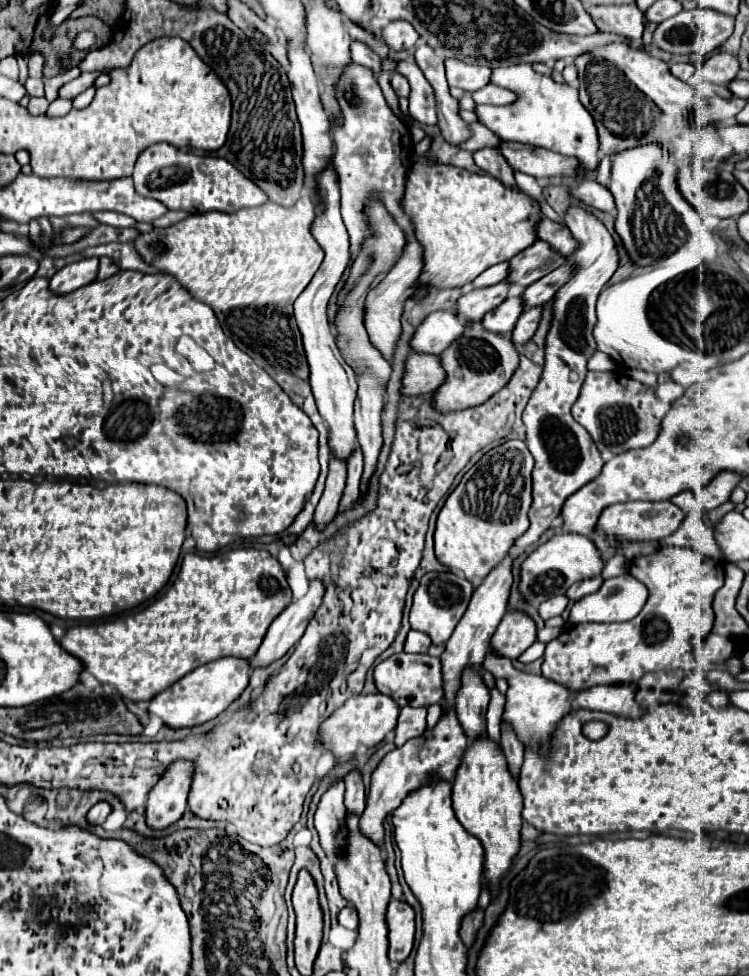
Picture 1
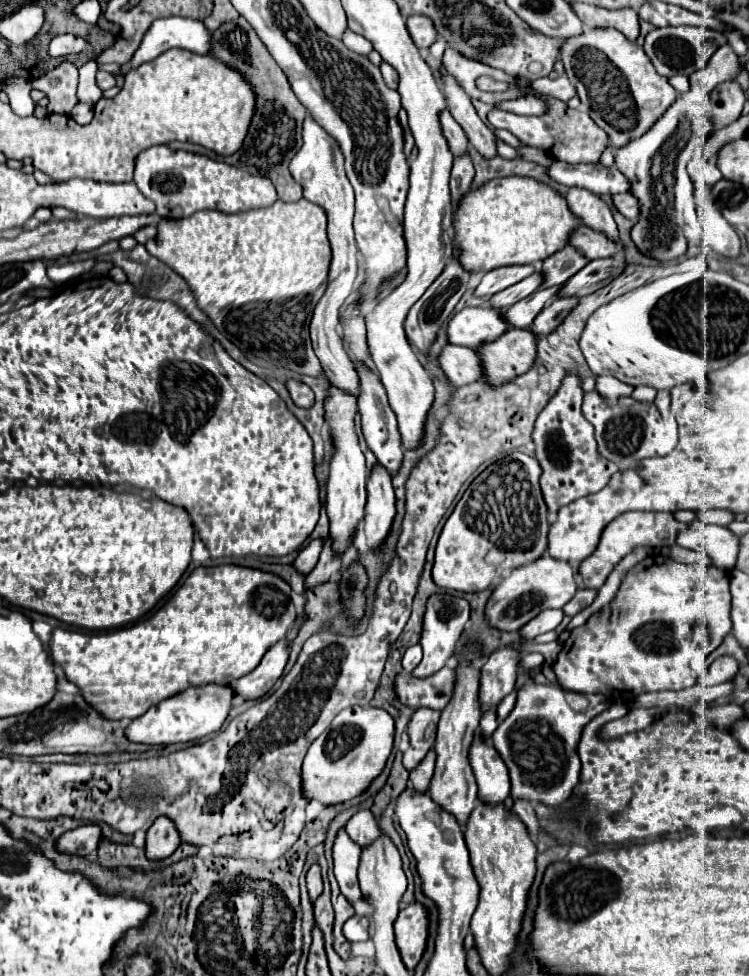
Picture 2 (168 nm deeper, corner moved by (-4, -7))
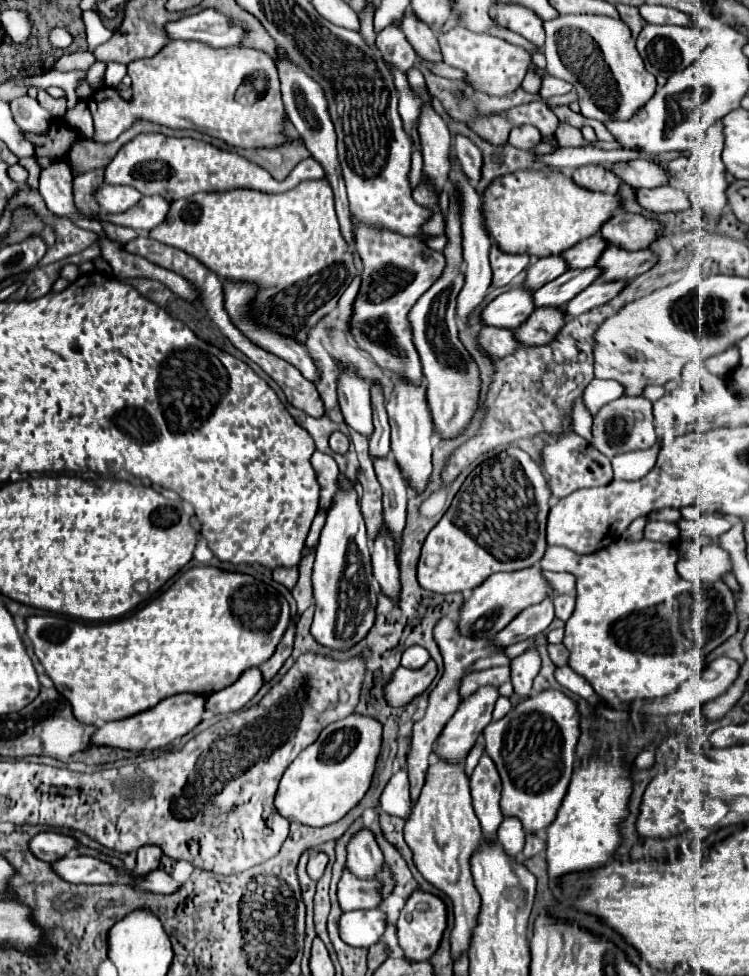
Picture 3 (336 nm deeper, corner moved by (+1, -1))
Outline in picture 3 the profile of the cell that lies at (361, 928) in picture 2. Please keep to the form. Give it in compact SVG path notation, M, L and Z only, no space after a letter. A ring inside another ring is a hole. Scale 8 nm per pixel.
M361 909L341 915L339 935L347 945L371 947L387 929L387 915L379 909Z

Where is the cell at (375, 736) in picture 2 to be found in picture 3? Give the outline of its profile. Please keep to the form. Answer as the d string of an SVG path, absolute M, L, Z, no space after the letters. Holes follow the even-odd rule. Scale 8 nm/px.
M351 713L327 725L311 747L287 767L275 795L277 811L289 821L323 827L339 821L367 793L381 753L381 723L375 717Z

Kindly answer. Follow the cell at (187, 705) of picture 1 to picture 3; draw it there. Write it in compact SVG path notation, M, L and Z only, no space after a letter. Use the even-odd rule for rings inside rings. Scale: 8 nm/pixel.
M181 693L175 697L167 697L155 705L155 709L149 709L147 713L135 713L135 717L125 717L123 721L111 721L97 729L93 735L95 745L111 745L121 749L159 749L169 745L173 739L179 739L193 731L205 713L205 697L199 697L195 693Z

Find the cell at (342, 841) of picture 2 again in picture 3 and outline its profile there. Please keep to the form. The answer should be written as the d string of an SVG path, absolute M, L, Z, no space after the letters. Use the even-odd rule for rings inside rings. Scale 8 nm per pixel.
M343 867L343 875L339 879L337 887L339 905L343 911L355 911L355 909L373 909L379 905L381 897L377 895L377 883L371 881L359 881L351 871Z

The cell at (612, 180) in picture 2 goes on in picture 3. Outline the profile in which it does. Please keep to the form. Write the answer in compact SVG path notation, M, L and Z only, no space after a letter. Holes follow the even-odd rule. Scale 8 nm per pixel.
M633 159L625 163L613 163L611 165L613 173L619 173L619 179L635 189L639 187L659 187L667 185L669 175L653 161L647 159Z

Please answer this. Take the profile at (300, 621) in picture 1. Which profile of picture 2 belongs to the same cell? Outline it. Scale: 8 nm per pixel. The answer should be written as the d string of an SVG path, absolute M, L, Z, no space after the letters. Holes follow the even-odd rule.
M286 641L270 647L268 653L264 655L264 659L260 661L260 665L252 673L248 673L232 683L236 703L258 699L258 697L266 695L272 689L272 685L280 679L286 661L288 661Z

